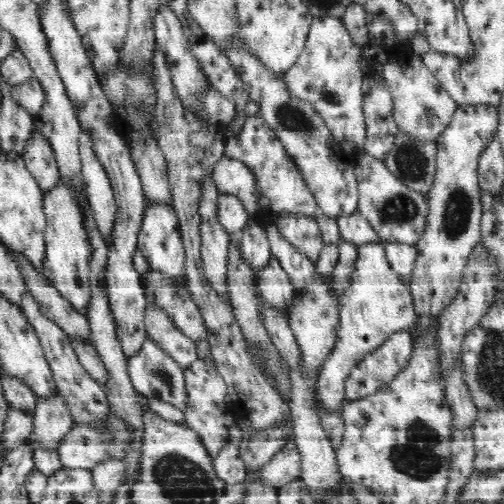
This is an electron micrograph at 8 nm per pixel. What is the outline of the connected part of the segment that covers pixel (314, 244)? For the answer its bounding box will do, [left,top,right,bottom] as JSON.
[276,215,326,264]

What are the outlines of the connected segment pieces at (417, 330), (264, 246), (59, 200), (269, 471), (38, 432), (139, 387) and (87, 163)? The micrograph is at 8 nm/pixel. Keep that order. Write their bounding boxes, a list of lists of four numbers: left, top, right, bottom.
[[409,105,499,342],[240,216,272,274],[43,180,91,314],[259,440,301,489],[29,388,74,454],[127,337,188,410],[79,129,118,246]]

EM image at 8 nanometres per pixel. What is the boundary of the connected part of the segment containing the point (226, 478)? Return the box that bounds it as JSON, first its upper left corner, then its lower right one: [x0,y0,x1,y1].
[212,440,246,484]

